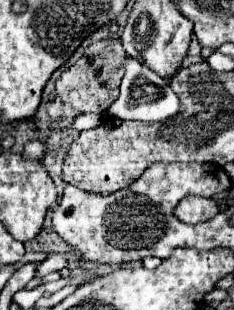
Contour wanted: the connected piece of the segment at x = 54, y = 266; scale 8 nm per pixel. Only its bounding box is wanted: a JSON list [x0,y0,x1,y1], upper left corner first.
[37,254,67,278]

